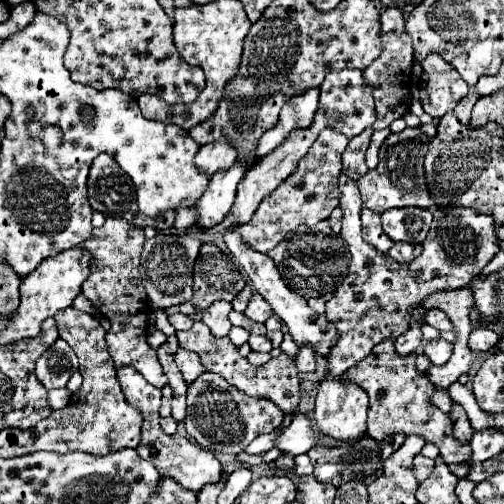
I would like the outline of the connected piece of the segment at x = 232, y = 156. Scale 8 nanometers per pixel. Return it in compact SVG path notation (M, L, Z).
M218 140L200 148L200 152L196 154L196 166L212 176L218 170L230 168L236 162L236 156L236 146L230 140Z

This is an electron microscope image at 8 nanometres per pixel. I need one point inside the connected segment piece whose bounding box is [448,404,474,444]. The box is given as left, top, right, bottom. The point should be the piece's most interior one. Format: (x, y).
(462, 430)

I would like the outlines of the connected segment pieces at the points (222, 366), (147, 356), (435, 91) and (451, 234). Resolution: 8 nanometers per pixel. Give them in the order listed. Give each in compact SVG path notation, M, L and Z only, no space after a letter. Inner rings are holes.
M194 322L194 326L186 332L176 332L180 348L196 352L200 356L202 366L208 372L216 372L220 374L228 384L236 386L238 390L250 394L250 396L264 396L268 400L272 400L282 412L296 412L298 410L298 402L300 402L300 380L298 380L298 370L296 364L290 356L286 356L284 352L278 358L270 358L264 366L252 366L246 358L242 358L238 354L238 348L230 342L230 338L216 338L212 336L212 332L208 330L208 326L204 322Z
M106 218L106 224L102 228L94 228L88 242L82 244L82 248L86 248L94 256L90 276L82 286L82 294L88 300L92 300L92 306L112 324L112 328L106 334L106 344L114 366L116 368L132 366L150 384L162 388L168 384L168 378L160 368L156 350L152 350L146 342L150 308L144 296L142 276L138 270L144 242L146 242L144 230L140 226L130 224L124 218Z
M430 54L422 62L422 70L420 102L426 114L440 118L468 94L468 84L444 58Z
M340 174L340 208L344 210L342 238L348 244L351 254L346 280L338 286L336 296L326 304L326 316L340 332L338 344L330 350L328 358L316 354L318 368L316 376L340 376L356 362L368 356L368 352L386 338L396 338L408 332L410 312L422 302L424 296L434 292L450 292L464 288L480 270L490 262L490 258L500 250L498 236L494 232L494 220L488 214L476 210L458 208L454 214L442 216L442 238L428 236L424 242L424 252L410 264L398 264L388 254L376 252L368 246L360 234L360 192L356 180Z

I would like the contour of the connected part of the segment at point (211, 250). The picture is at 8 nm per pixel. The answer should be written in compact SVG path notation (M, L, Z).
M204 244L194 268L194 296L190 302L176 306L176 312L192 316L196 310L206 310L216 300L232 302L244 286L246 278L236 268L234 260L216 244Z

